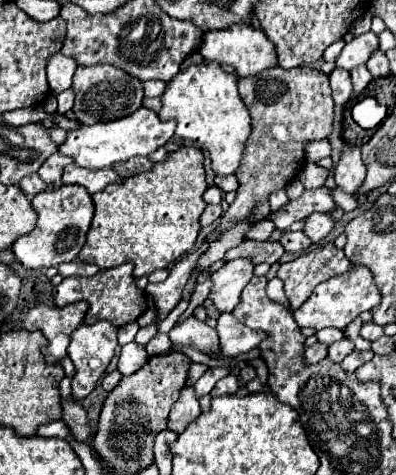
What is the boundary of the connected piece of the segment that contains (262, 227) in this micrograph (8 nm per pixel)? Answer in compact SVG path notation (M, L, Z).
M265 218L257 222L245 235L246 239L255 241L267 241L271 233L275 230L274 223Z

